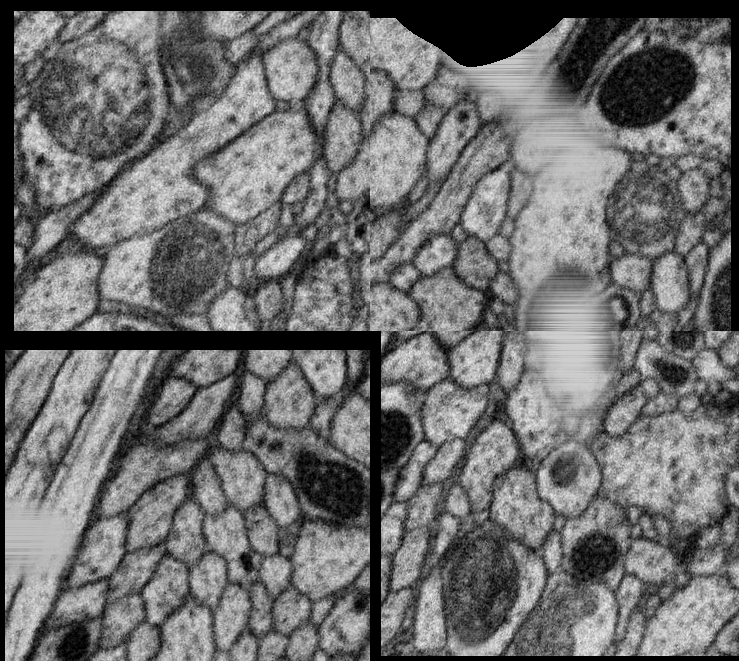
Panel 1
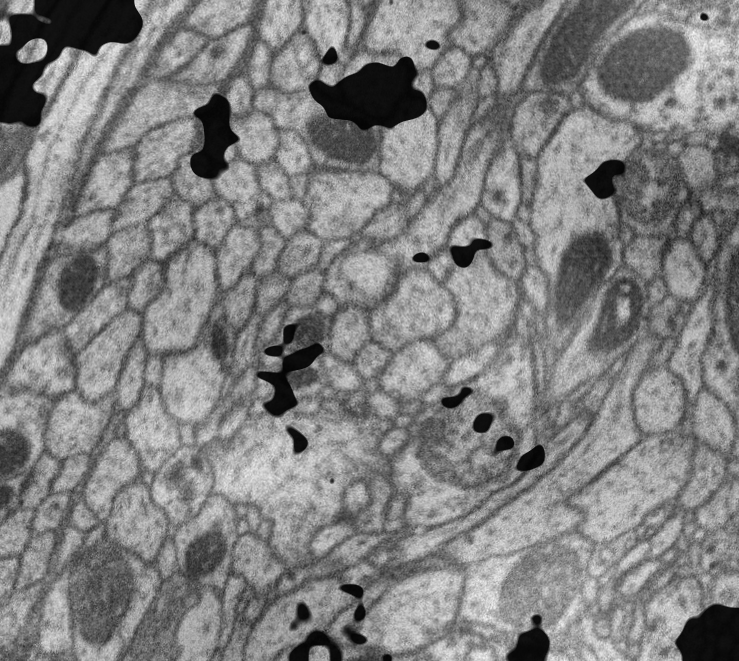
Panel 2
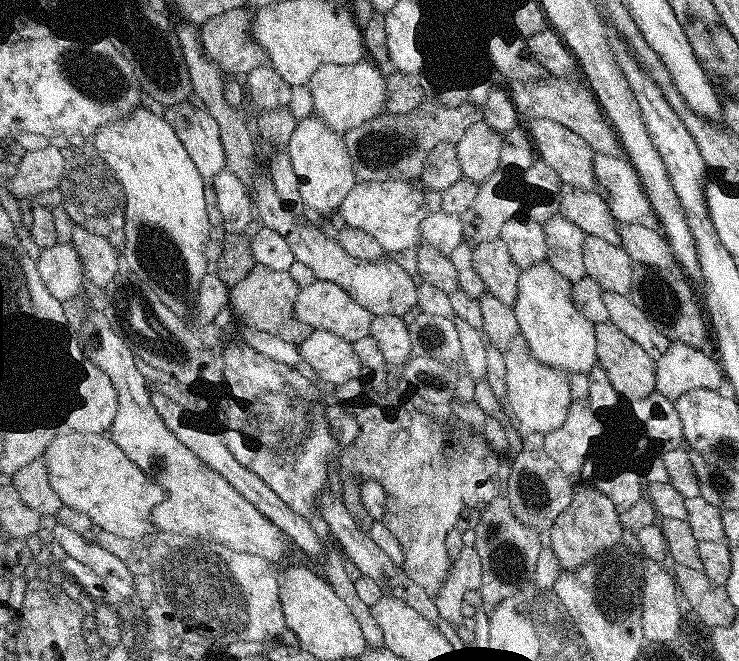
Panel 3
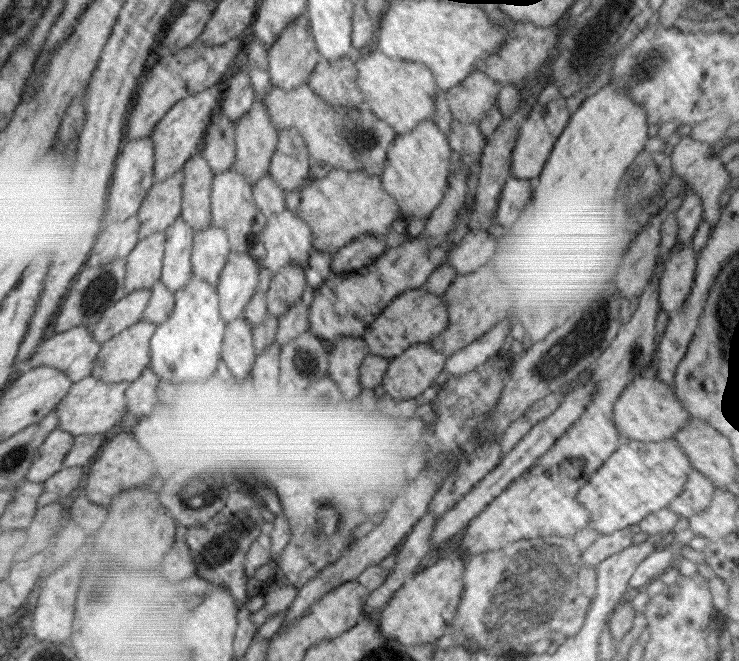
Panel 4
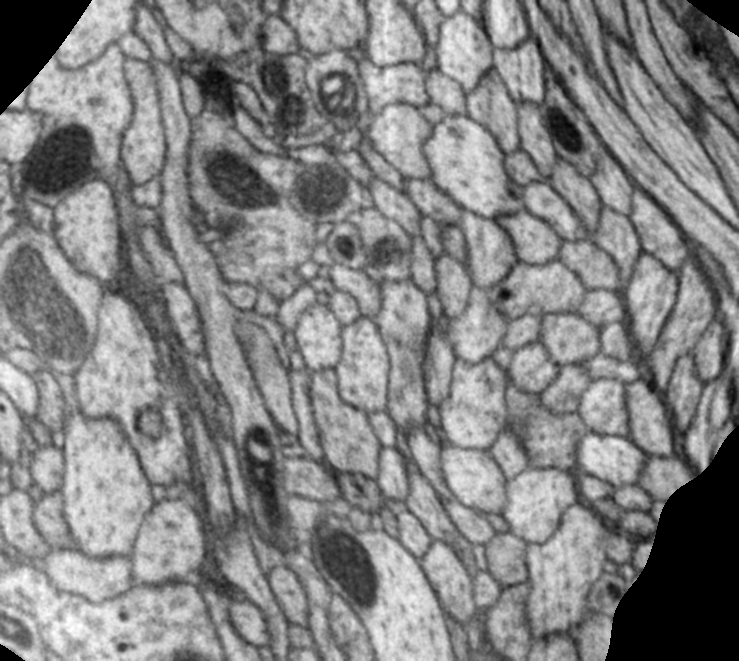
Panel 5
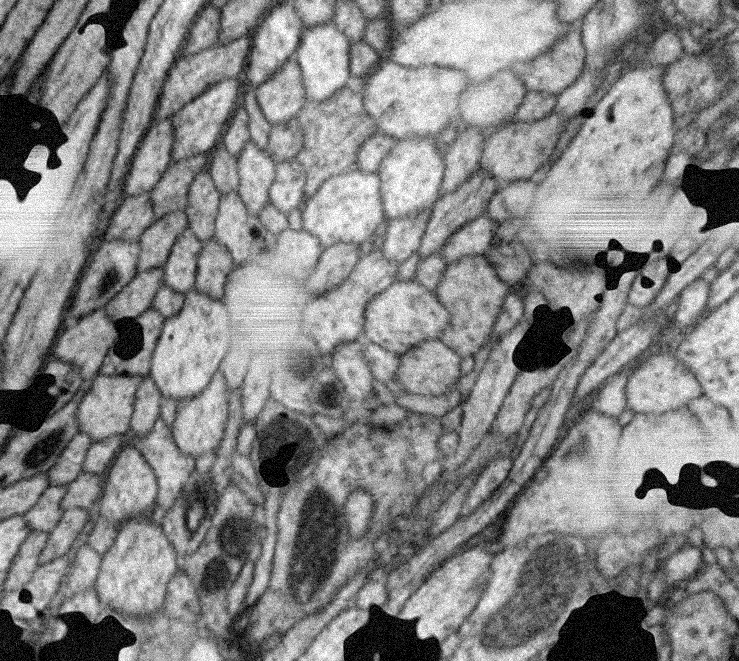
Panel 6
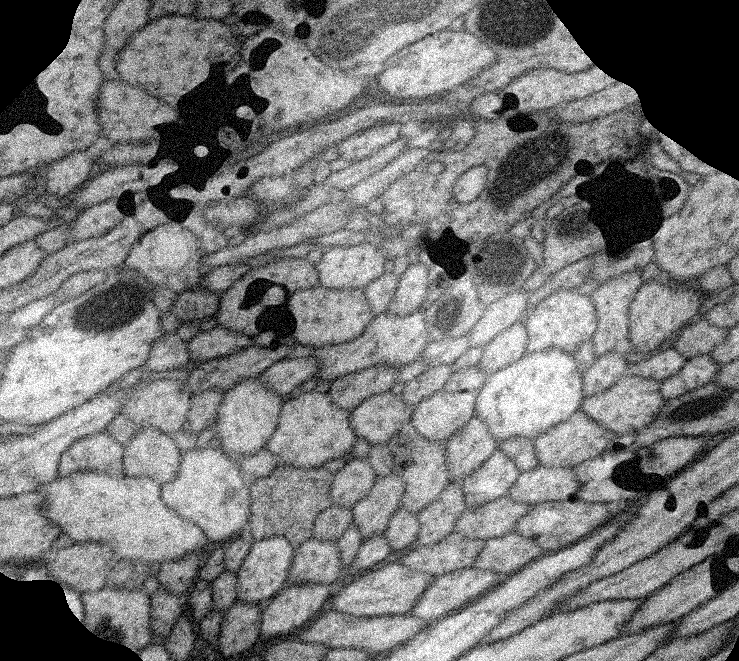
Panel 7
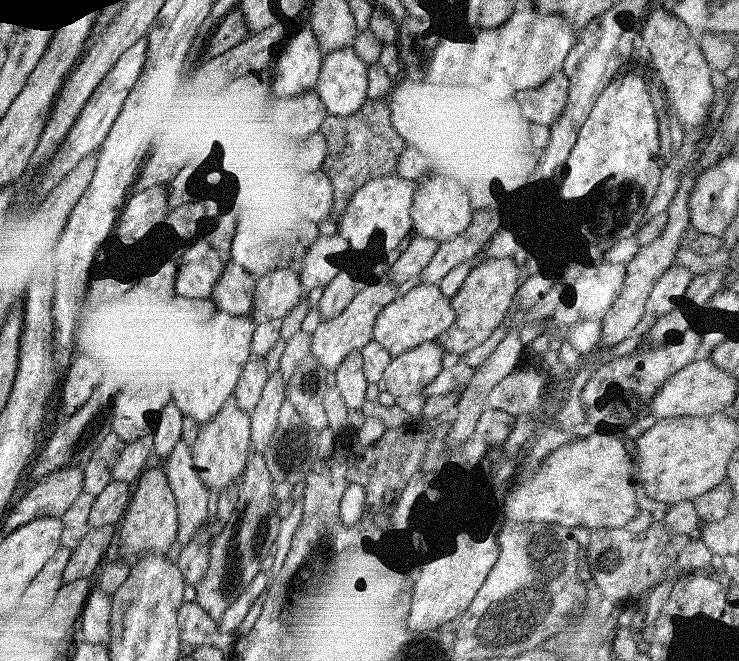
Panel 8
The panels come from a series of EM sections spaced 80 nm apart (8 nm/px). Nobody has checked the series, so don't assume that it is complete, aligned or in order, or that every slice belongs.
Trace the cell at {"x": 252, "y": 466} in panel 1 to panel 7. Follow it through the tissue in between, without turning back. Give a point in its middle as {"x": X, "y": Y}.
{"x": 371, "y": 515}

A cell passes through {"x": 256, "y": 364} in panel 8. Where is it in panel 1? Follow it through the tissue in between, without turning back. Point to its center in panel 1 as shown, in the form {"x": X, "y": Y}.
{"x": 244, "y": 654}

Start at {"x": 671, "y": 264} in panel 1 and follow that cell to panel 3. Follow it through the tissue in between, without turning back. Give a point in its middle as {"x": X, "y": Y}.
{"x": 61, "y": 270}

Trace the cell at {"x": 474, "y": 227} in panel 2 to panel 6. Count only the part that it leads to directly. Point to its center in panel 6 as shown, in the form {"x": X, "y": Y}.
{"x": 474, "y": 239}

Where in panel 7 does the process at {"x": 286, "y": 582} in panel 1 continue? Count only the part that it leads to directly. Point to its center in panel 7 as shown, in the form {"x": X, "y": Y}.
{"x": 378, "y": 419}

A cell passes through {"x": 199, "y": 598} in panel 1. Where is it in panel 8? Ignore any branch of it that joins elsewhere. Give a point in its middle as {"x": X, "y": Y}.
{"x": 234, "y": 292}

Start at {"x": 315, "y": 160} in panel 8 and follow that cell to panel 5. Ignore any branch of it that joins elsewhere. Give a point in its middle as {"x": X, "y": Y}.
{"x": 563, "y": 393}

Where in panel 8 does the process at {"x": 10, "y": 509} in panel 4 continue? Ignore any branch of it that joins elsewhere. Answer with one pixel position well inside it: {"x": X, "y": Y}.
{"x": 76, "y": 519}

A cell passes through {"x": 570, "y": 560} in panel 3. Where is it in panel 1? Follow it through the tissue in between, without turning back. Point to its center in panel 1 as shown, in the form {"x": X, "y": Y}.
{"x": 515, "y": 502}

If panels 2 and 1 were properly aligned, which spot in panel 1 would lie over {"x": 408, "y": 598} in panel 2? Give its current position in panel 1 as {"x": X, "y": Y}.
{"x": 56, "y": 282}

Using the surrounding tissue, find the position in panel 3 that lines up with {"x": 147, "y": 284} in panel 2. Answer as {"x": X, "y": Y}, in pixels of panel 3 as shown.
{"x": 595, "y": 301}

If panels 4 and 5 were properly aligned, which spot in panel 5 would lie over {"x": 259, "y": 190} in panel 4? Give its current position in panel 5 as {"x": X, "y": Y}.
{"x": 544, "y": 323}

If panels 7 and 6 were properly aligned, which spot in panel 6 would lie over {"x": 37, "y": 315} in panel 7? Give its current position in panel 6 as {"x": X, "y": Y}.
{"x": 670, "y": 176}

